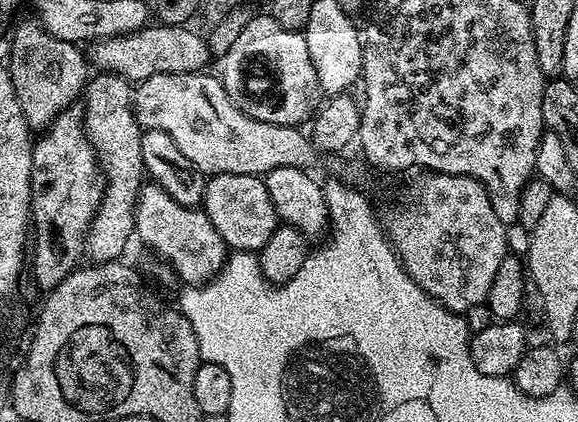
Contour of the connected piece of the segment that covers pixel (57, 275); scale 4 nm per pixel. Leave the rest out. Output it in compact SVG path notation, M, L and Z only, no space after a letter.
M81 106L70 107L56 121L34 139L32 153L32 181L30 182L30 227L32 246L28 255L34 259L34 279L43 289L55 287L59 281L79 266L84 255L86 237L90 234L90 222L102 204L103 176L94 146L86 140L86 128L82 126L84 114Z

